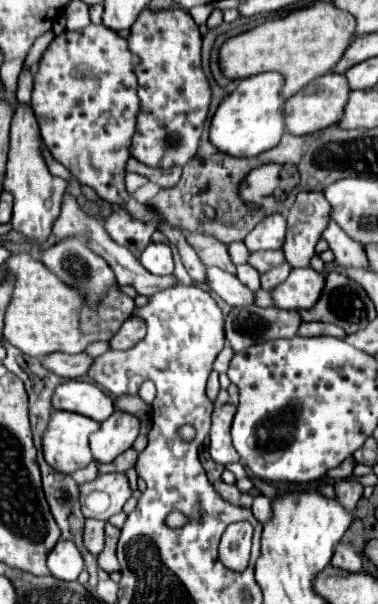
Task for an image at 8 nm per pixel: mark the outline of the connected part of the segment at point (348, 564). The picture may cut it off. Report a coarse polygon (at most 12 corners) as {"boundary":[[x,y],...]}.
{"boundary":[[338,543],[332,567],[360,573],[362,557],[346,543]]}

